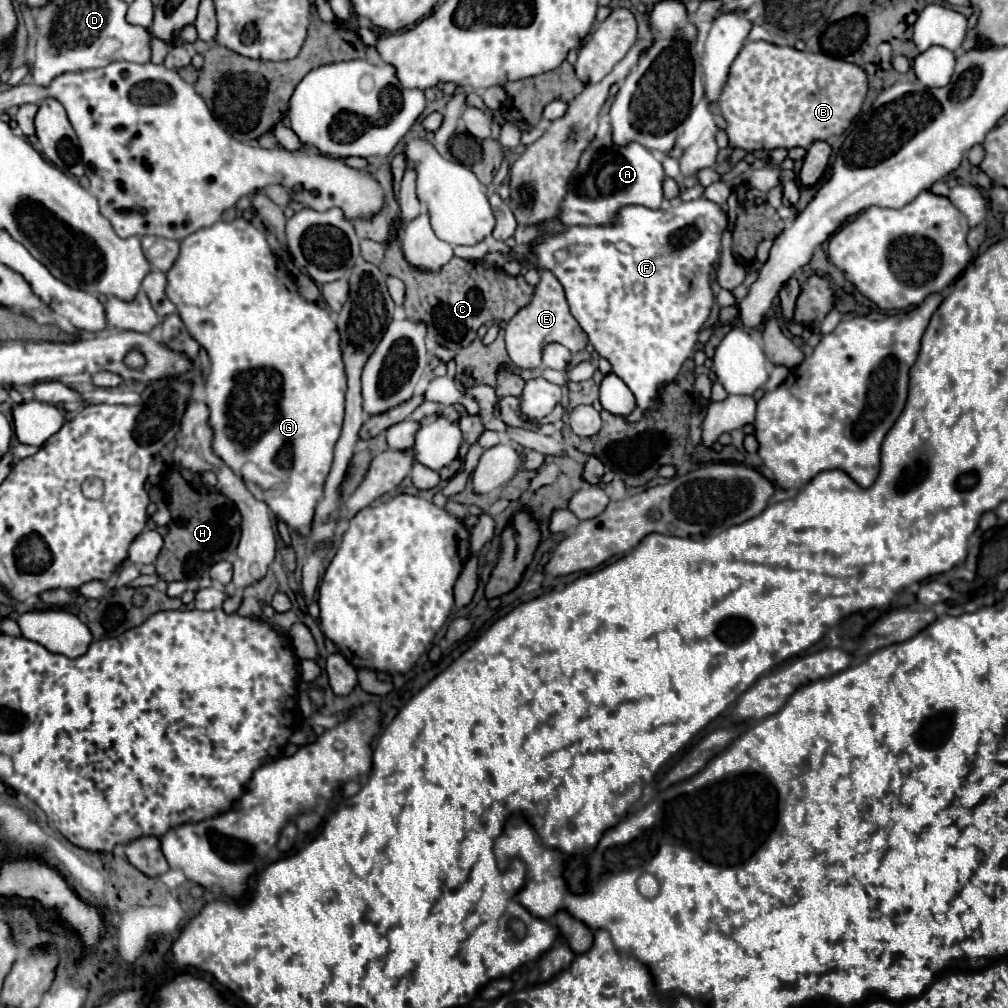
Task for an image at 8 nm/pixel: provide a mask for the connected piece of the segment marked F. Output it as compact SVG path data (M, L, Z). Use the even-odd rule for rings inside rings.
M697 198L691 202L677 202L677 204L671 204L669 210L665 210L665 208L651 210L645 206L625 206L619 212L617 222L613 226L571 226L563 234L555 234L549 240L545 240L543 244L537 244L533 250L533 258L527 258L527 262L533 262L537 268L547 268L559 278L559 282L565 288L565 296L571 306L571 314L581 324L581 328L587 332L589 342L599 352L599 356L603 356L611 362L613 374L617 374L631 388L631 392L635 394L637 406L643 410L647 410L653 404L653 400L657 396L657 388L661 384L673 382L675 376L679 374L683 362L693 356L693 348L695 348L699 330L705 324L705 320L709 318L709 312L713 306L713 290L711 290L711 276L709 274L711 274L713 266L717 264L719 248L721 248L721 234L727 228L727 222L729 222L727 210L707 198Z

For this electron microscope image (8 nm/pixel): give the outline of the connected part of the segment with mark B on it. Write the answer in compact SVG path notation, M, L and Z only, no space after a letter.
M747 42L731 64L727 84L723 88L719 108L725 118L725 130L729 134L731 148L753 150L775 150L775 148L809 148L817 140L827 140L831 136L843 134L853 118L861 113L868 92L866 72L857 65L823 52L801 52L797 48L775 46L769 42Z

